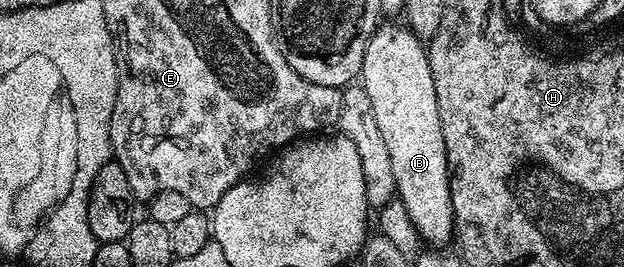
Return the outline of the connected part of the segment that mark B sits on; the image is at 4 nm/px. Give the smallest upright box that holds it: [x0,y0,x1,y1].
[360,25,456,248]

